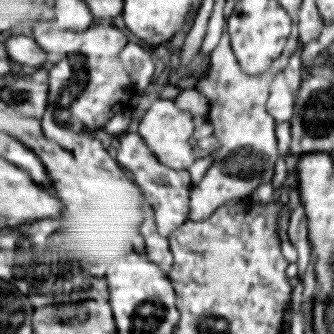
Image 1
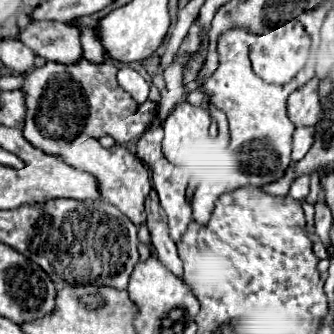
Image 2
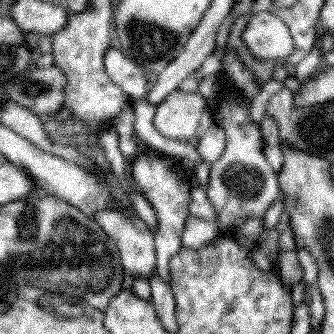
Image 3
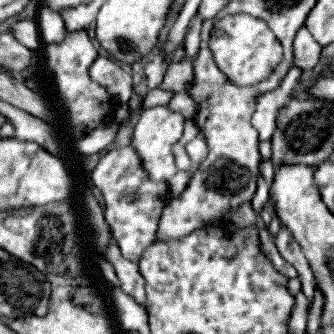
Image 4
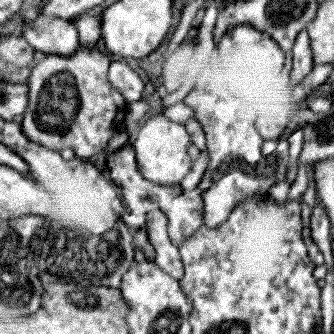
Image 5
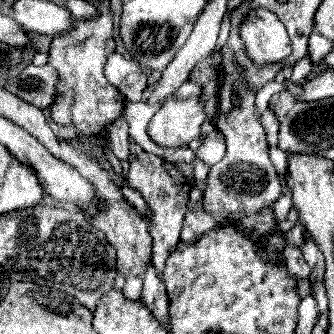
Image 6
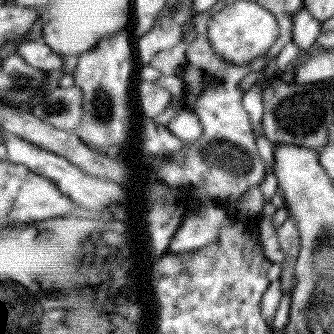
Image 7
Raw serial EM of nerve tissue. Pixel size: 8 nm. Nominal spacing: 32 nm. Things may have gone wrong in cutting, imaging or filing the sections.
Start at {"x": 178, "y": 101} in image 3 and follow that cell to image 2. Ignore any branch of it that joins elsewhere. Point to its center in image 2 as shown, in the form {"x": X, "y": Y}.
{"x": 185, "y": 133}

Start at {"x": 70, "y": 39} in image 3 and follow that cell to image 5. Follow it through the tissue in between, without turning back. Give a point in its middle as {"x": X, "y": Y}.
{"x": 72, "y": 105}

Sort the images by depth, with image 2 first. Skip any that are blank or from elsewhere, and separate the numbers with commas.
2, 5, 1, 4, 7, 6, 3

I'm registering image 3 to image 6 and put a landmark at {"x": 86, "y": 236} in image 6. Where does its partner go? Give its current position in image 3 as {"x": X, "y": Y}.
{"x": 85, "y": 229}

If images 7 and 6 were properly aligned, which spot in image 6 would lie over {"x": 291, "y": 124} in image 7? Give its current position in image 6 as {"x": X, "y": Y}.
{"x": 309, "y": 137}

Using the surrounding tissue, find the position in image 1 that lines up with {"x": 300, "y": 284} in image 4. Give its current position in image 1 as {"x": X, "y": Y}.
{"x": 295, "y": 271}

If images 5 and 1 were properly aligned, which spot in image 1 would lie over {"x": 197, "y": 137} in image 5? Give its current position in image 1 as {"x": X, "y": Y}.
{"x": 205, "y": 128}

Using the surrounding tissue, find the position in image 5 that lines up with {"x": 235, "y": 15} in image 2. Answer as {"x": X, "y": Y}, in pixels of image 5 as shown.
{"x": 239, "y": 16}

